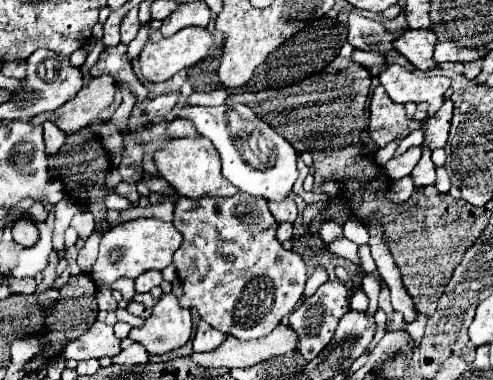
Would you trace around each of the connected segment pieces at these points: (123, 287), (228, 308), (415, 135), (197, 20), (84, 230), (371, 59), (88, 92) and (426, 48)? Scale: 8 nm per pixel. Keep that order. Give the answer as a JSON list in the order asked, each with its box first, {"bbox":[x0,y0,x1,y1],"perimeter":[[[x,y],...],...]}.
[{"bbox":[104,279,134,301],"perimeter":[[[118,279],[116,283],[110,283],[110,285],[104,285],[108,289],[116,289],[122,293],[124,301],[132,301],[132,295],[134,295],[134,281],[132,279]]]},{"bbox":[172,191,308,341],"perimeter":[[[242,191],[230,199],[210,195],[200,199],[178,197],[172,223],[184,235],[184,241],[174,255],[174,265],[184,289],[180,303],[188,309],[194,307],[200,317],[214,329],[220,329],[226,335],[234,335],[240,341],[260,339],[268,335],[276,325],[280,325],[284,315],[294,311],[308,279],[306,265],[296,251],[286,251],[276,239],[278,223],[272,217],[266,199],[244,195]]]},{"bbox":[394,128,424,157],"perimeter":[[[420,128],[418,130],[410,133],[406,138],[404,138],[399,144],[394,157],[401,155],[406,152],[412,146],[420,146],[424,140],[424,129]]]},{"bbox":[162,1,210,37],"perimeter":[[[190,1],[190,3],[180,3],[176,11],[172,11],[164,21],[162,21],[162,35],[170,37],[182,27],[188,25],[198,25],[206,27],[210,21],[210,9],[204,1]]]},{"bbox":[71,209,95,241],"perimeter":[[[80,209],[73,217],[71,225],[79,232],[79,237],[85,241],[92,234],[95,227],[94,216],[87,209]]]},{"bbox":[350,49,386,69],"perimeter":[[[354,49],[354,53],[352,53],[350,59],[352,59],[354,63],[366,67],[366,69],[386,65],[386,57],[380,55],[380,53],[374,53],[374,51],[356,51],[356,49]]]},{"bbox":[30,75,114,133],"perimeter":[[[108,75],[92,77],[90,85],[82,85],[76,99],[60,105],[54,113],[36,115],[30,123],[54,121],[64,133],[74,133],[98,119],[98,113],[114,101],[114,79]]]},{"bbox":[392,29,436,71],"perimeter":[[[404,29],[400,37],[392,41],[392,47],[420,71],[432,69],[436,65],[432,61],[434,45],[436,45],[436,35],[432,31],[412,31],[412,29]]]}]

